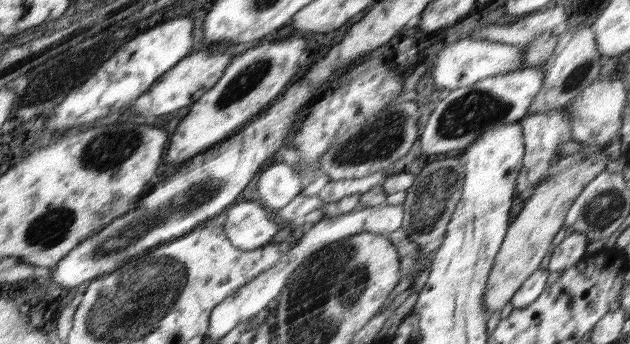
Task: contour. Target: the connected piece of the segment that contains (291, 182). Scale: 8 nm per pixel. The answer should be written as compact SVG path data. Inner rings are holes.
M284 161L272 163L258 176L258 180L252 187L252 192L257 192L259 196L257 199L263 203L263 207L268 206L274 211L278 211L280 208L287 206L288 202L291 202L295 196L302 191L302 178L295 172L295 170L287 165Z

